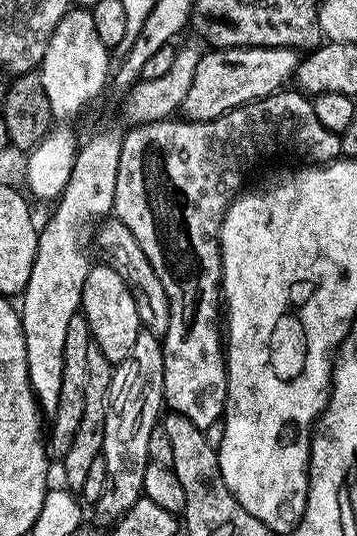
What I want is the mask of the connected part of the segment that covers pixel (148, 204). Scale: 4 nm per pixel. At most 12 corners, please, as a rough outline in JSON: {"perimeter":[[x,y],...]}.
{"perimeter":[[312,98],[123,134],[113,213],[169,299],[163,400],[227,407],[223,212],[267,156],[341,154]]}

